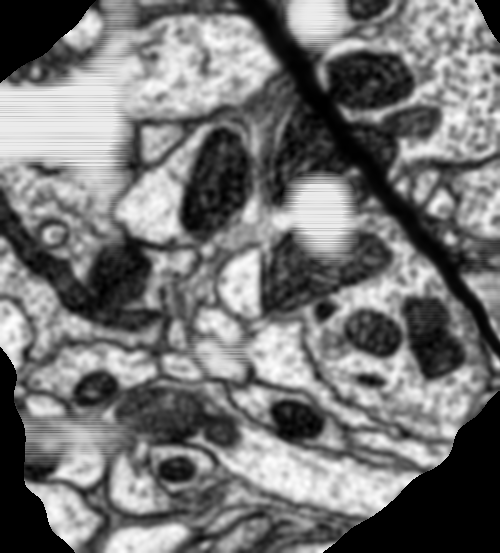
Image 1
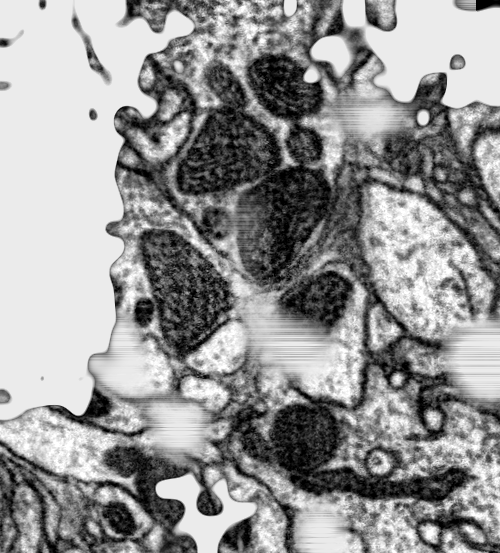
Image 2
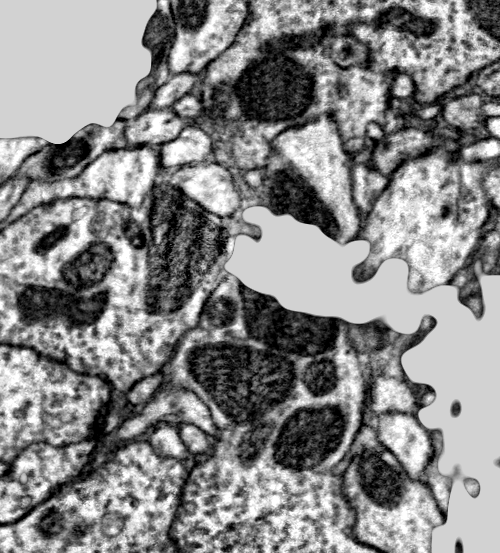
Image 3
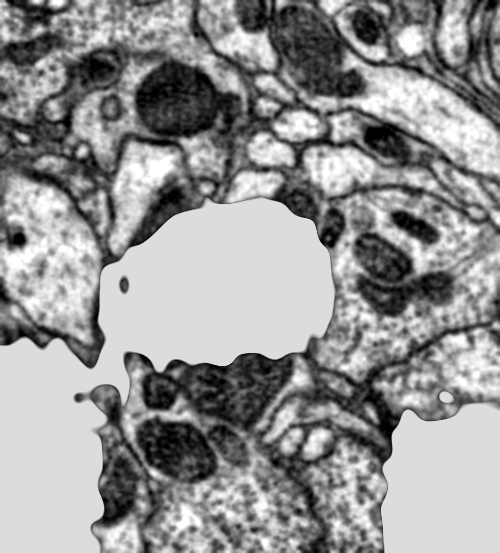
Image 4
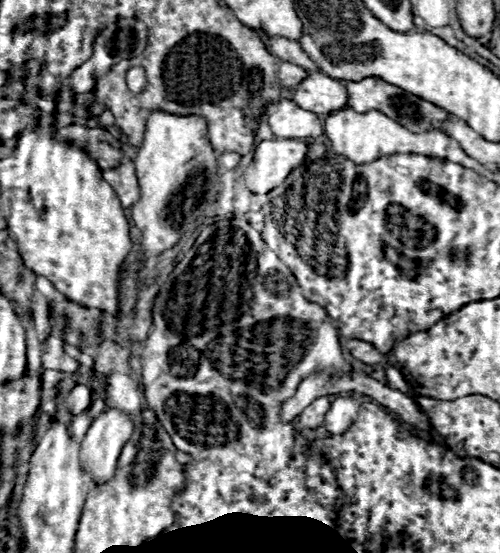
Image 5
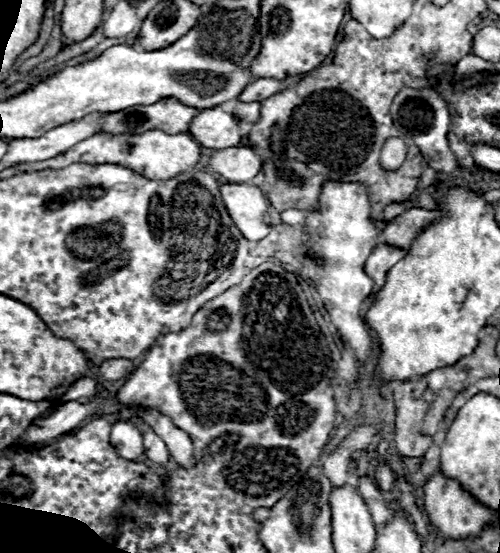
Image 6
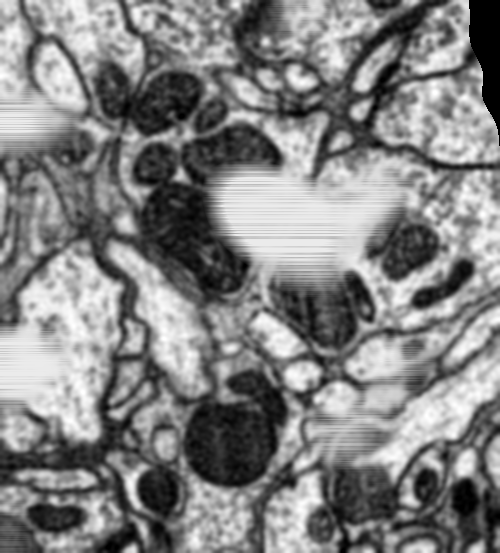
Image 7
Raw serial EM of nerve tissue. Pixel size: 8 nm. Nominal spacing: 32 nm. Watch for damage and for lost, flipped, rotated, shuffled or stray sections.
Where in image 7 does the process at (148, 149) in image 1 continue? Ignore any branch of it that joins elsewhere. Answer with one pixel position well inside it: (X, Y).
(135, 333)

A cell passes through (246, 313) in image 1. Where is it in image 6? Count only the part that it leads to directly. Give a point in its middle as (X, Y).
(246, 203)

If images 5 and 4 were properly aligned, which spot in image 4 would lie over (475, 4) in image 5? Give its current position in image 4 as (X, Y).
(450, 36)

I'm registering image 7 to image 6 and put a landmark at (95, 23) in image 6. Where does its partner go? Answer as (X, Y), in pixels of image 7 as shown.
(490, 453)

